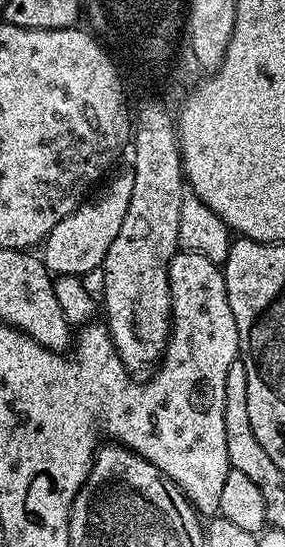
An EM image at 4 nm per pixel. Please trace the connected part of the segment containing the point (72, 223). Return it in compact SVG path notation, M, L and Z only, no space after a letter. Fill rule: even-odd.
M133 176L118 177L95 201L83 200L72 215L68 215L45 239L40 249L40 260L43 265L63 265L66 271L85 271L91 266L101 266L108 247L112 247L112 239L119 234L120 223L128 211L126 204L132 199Z

